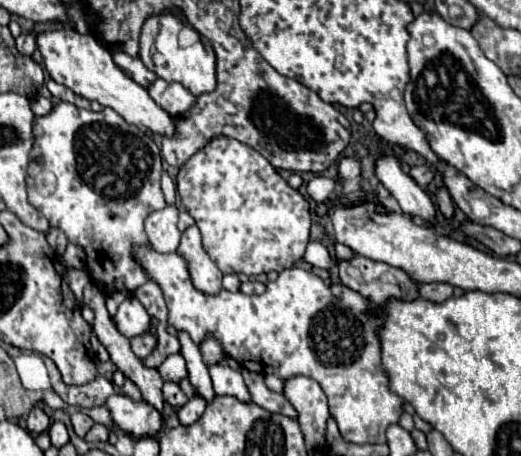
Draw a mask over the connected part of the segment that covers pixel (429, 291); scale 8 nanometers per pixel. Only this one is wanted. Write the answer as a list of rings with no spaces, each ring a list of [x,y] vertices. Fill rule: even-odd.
[[[423,283],[419,293],[421,297],[430,297],[430,301],[446,301],[446,297],[452,297],[454,287],[448,283]]]

